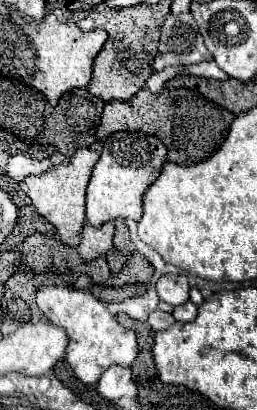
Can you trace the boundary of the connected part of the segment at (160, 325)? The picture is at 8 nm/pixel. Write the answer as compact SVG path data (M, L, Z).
M156 310L156 312L152 312L150 316L148 316L148 324L152 326L152 330L166 330L166 328L170 328L172 324L174 324L174 316L172 314L166 314L166 312L162 312L162 310Z

